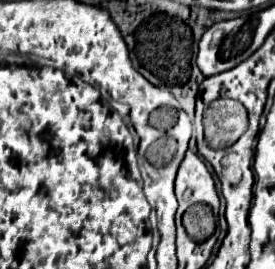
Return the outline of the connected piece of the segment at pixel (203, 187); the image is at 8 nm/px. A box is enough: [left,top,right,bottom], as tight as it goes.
[175,152,219,212]

